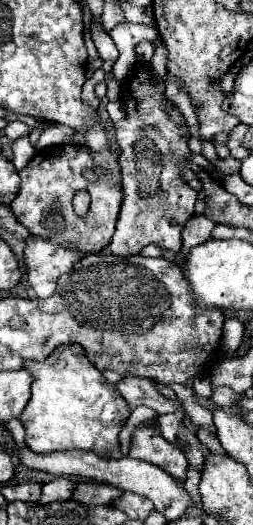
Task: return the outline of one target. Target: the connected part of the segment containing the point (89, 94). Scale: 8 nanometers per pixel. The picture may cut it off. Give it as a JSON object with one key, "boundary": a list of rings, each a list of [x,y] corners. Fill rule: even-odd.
{"boundary":[[[104,62],[101,68],[95,70],[91,78],[87,79],[82,88],[82,97],[92,108],[98,109],[99,99],[95,95],[95,85],[104,78],[104,70],[111,71],[115,62]]]}

